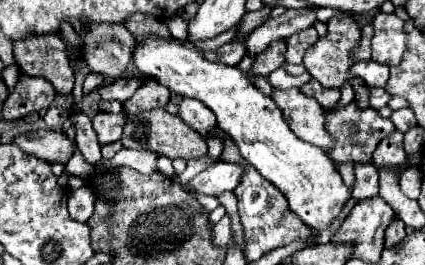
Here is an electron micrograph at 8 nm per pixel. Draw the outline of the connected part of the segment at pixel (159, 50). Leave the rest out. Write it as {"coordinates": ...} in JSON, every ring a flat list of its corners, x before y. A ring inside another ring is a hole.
{"coordinates":[[147,36,143,46,133,50,135,66,145,74,177,92,185,98,203,102,215,116,219,128,237,144,241,158,259,170,259,174,277,186,289,202,289,210,295,212,303,224,313,230,329,228,345,204,351,200,351,190,343,184,337,166,325,156,325,152,291,132,285,124,281,110,269,96,257,90,237,66,225,66,221,62,209,62,199,50,187,50,177,40,161,40,159,36]]}

